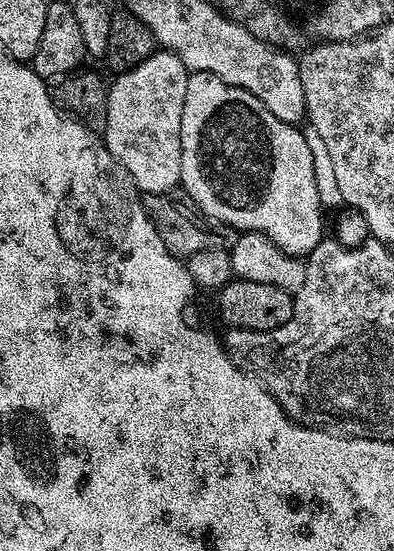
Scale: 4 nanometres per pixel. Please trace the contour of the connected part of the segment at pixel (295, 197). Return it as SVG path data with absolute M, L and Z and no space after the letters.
M191 72L187 77L185 102L181 114L181 178L179 183L182 191L187 191L186 199L208 221L220 220L221 223L235 228L236 233L260 232L265 234L280 250L290 256L305 258L325 239L325 232L323 232L325 209L317 198L317 178L313 178L313 154L309 150L309 142L303 137L302 131L296 125L281 122L281 118L273 118L273 114L269 114L269 110L265 110L263 103L253 94L232 84L226 84L224 80L208 72Z

